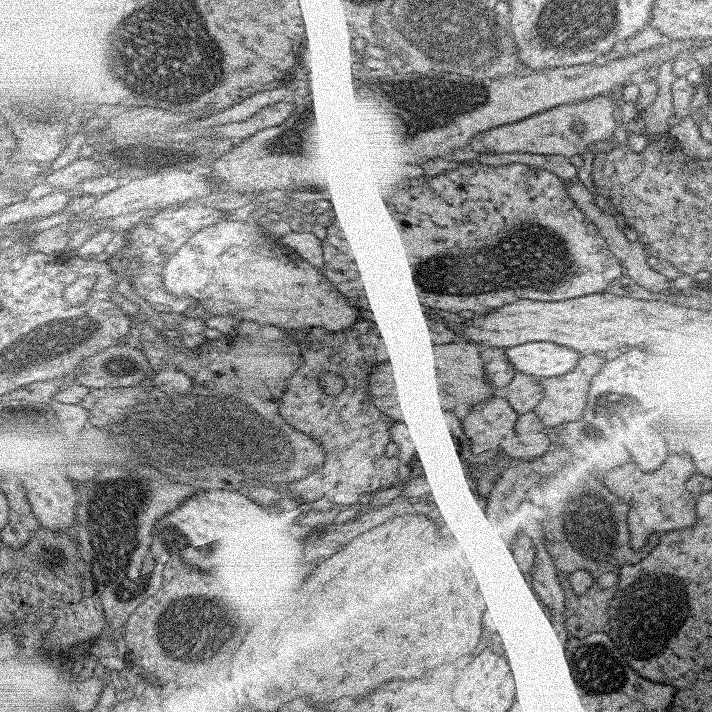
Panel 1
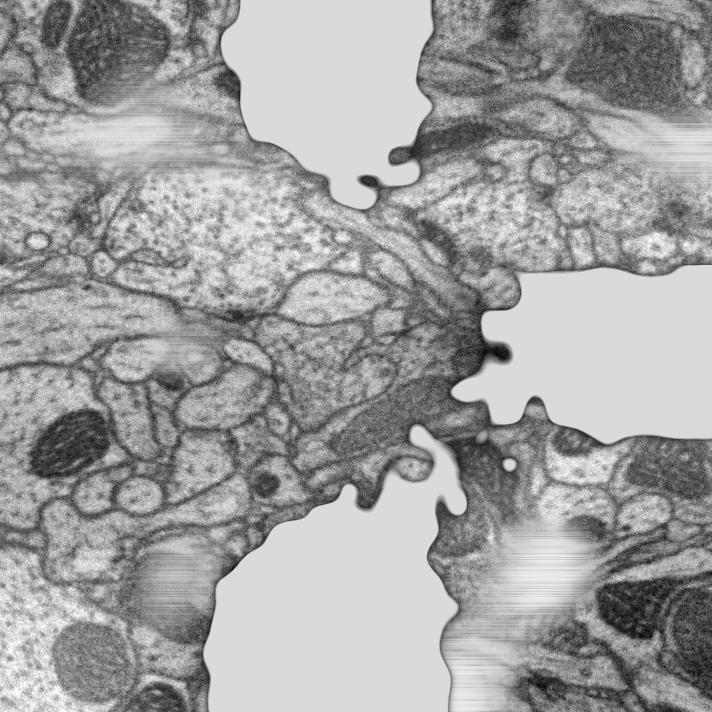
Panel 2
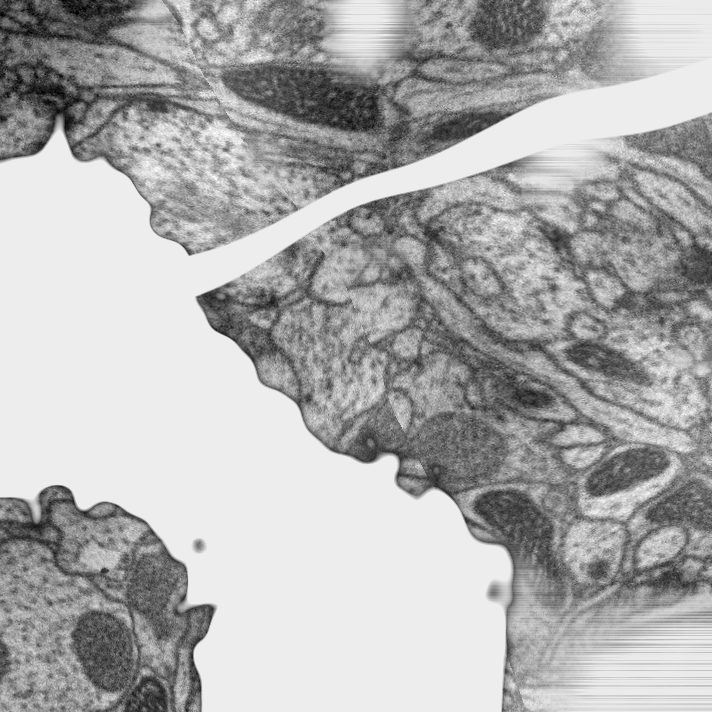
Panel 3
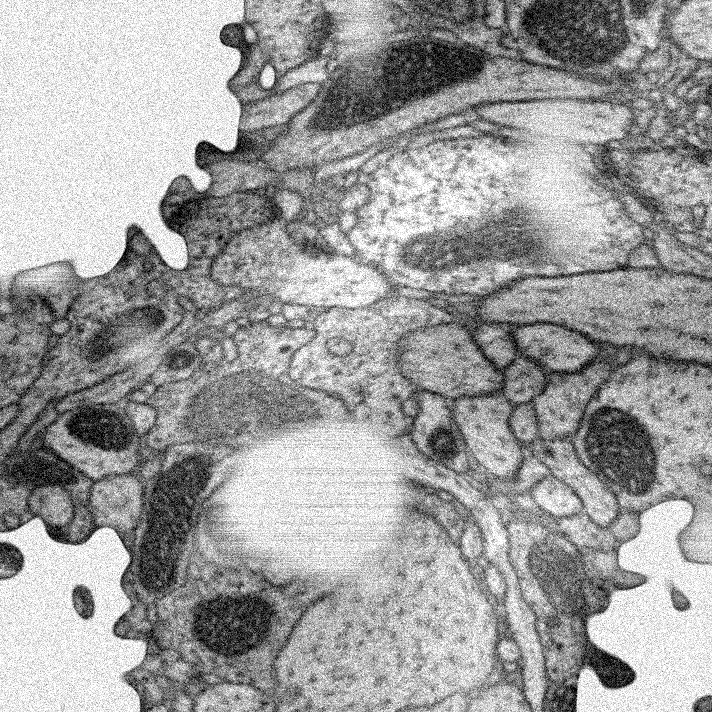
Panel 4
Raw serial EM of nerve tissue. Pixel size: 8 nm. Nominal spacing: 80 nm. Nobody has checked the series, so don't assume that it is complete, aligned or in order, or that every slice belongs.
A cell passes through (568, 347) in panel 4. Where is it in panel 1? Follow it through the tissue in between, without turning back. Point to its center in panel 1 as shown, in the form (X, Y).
(543, 359)

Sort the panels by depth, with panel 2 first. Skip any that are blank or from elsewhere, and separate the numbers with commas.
2, 3, 4, 1

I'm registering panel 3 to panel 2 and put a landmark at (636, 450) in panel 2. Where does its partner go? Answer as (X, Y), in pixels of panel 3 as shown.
(662, 486)

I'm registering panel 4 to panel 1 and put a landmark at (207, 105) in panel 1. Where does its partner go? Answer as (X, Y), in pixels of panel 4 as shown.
(242, 91)

